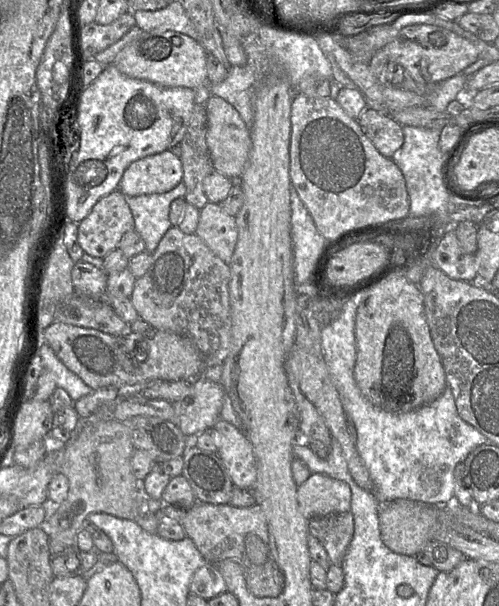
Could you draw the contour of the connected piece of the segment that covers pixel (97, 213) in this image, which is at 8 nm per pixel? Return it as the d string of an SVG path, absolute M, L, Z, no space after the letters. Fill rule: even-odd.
M121 191L102 197L78 224L78 243L87 253L104 258L118 247L122 236L134 229L134 219Z

